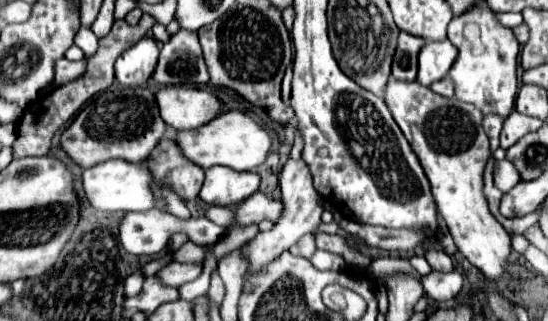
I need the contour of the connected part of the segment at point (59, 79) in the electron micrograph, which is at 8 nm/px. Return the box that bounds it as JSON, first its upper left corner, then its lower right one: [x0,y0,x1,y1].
[55,60,87,84]

